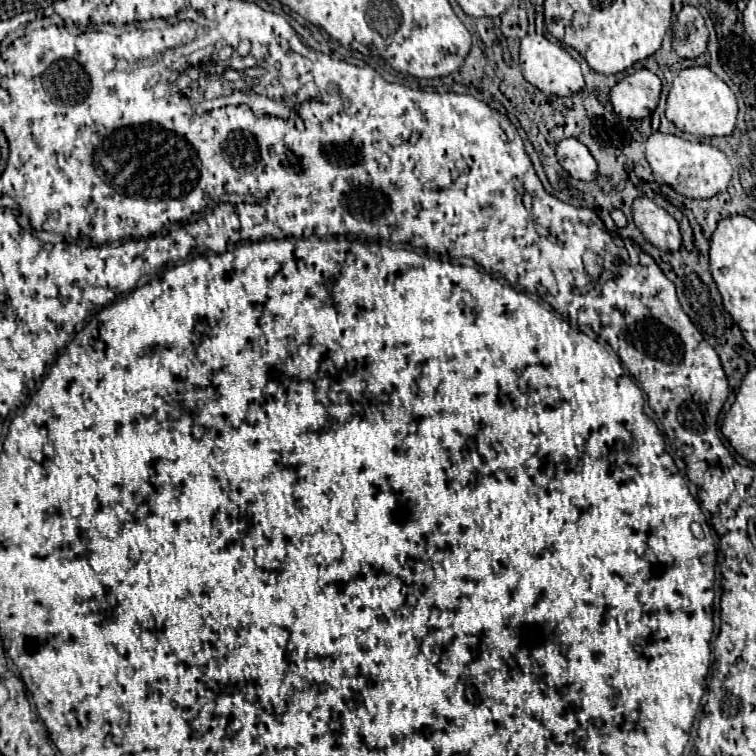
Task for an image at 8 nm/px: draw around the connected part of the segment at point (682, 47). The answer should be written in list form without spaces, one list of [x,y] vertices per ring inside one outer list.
[[[684,6],[678,14],[674,26],[672,48],[680,58],[698,58],[706,52],[708,30],[702,14],[694,6]]]

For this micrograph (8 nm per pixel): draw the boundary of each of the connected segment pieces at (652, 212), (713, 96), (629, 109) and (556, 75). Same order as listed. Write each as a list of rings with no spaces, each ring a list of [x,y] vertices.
[[[636,198],[632,206],[634,224],[644,238],[664,252],[674,252],[682,244],[680,224],[650,198]]]
[[[692,66],[684,68],[672,82],[668,104],[666,104],[666,118],[676,124],[678,130],[694,134],[694,136],[726,136],[732,134],[736,126],[738,104],[734,92],[706,66]]]
[[[636,70],[622,78],[610,92],[614,112],[624,118],[642,120],[654,112],[660,98],[660,78],[650,70]]]
[[[526,34],[520,44],[520,68],[524,78],[544,94],[572,96],[584,88],[580,64],[560,46],[546,40],[542,34]]]

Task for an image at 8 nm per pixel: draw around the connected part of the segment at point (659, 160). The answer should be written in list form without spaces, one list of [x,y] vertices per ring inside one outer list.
[[[654,132],[644,142],[644,146],[646,146],[646,160],[650,162],[654,180],[658,184],[668,184],[686,198],[712,198],[724,192],[732,180],[732,166],[726,154],[710,144],[690,142],[674,134]]]

